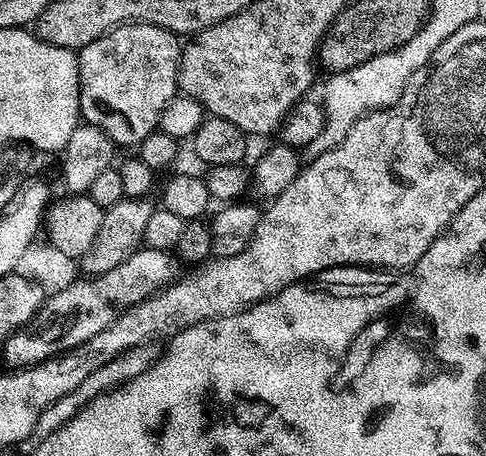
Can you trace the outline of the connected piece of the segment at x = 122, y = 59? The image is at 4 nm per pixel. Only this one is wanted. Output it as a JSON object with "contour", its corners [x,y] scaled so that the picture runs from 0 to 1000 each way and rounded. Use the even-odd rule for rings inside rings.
{"contour":[[[288,50],[245,55],[226,72],[195,86],[195,94],[179,94],[179,103],[158,116],[158,184],[173,272],[204,279],[230,305],[235,320],[288,318],[294,305],[302,305],[302,296],[329,276],[335,235],[344,235],[344,226],[366,211],[364,158],[374,105],[366,75],[335,59]]]}

